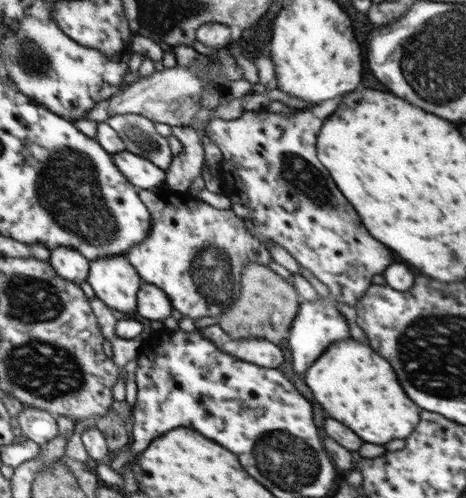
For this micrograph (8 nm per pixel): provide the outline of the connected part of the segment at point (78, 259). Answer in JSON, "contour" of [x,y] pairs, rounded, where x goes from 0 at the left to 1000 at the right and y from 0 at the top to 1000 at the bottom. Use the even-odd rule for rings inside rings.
{"contour":[[[129,494],[107,502],[109,516],[103,524],[124,554],[167,572],[187,564],[193,538],[193,524],[187,518],[146,496]]]}

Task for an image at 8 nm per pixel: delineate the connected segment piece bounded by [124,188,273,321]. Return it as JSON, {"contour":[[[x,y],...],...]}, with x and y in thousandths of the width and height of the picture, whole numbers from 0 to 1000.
{"contour":[[[363,378],[300,380],[294,386],[324,434],[324,460],[303,490],[266,514],[307,564],[348,578],[391,637],[414,645],[459,635],[472,639],[513,596],[517,550],[530,526],[573,534],[582,506],[545,474],[515,436],[494,422],[468,422],[408,386]]]}

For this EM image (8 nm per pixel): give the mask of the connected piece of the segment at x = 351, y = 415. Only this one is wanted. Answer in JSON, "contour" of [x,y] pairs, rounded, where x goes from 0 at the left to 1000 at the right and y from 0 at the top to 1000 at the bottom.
{"contour":[[[755,677],[719,687],[682,719],[682,727],[674,727],[657,743],[652,759],[665,783],[674,787],[678,803],[691,811],[691,819],[717,843],[742,851],[785,888],[826,894],[828,888],[841,888],[850,880],[876,880],[901,843],[901,819],[867,791],[841,735],[820,715],[811,715],[785,687],[762,685]]]}

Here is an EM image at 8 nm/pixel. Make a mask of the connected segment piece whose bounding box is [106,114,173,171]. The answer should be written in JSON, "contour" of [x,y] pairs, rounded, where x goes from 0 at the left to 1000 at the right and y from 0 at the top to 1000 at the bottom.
{"contour":[[[242,229],[227,241],[270,289],[270,303],[315,317],[345,341],[356,343],[369,325],[358,277],[345,273],[330,251],[305,245],[294,233]]]}

